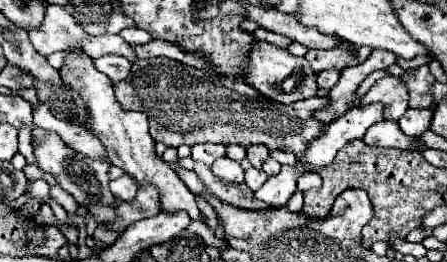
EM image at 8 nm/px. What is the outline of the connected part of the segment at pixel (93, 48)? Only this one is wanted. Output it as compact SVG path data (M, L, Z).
M88 35L82 43L82 49L94 59L104 53L114 53L126 57L128 61L136 61L132 47L120 35Z

